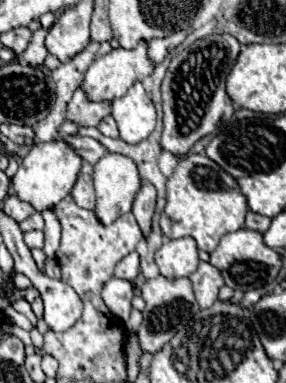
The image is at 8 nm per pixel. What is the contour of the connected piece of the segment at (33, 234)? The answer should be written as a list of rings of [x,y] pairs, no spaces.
[[[40,230],[26,232],[24,242],[28,244],[28,248],[42,248],[44,246],[44,232]]]

